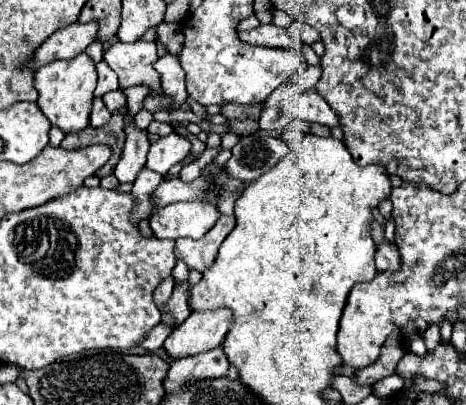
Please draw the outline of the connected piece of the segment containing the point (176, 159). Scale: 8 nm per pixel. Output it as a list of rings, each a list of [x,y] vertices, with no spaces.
[[[176,133],[164,135],[150,145],[146,155],[146,167],[160,175],[166,175],[172,165],[180,163],[188,155],[188,151],[190,151],[190,141],[186,137]]]

